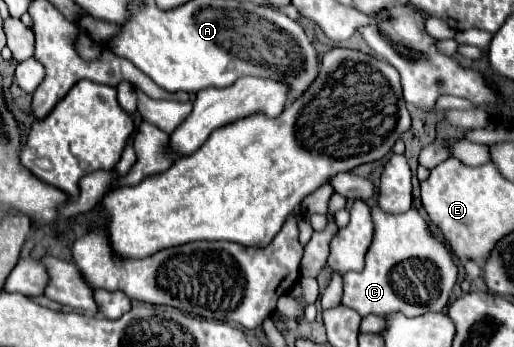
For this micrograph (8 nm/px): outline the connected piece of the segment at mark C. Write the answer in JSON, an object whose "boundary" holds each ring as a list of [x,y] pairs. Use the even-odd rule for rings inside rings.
{"boundary":[[[379,206],[371,208],[375,226],[373,242],[365,254],[365,268],[343,276],[343,306],[355,310],[359,316],[401,312],[405,316],[421,316],[425,312],[441,312],[457,284],[457,264],[451,250],[433,236],[429,224],[411,208],[403,214],[383,212]],[[425,262],[427,262],[427,292],[425,292]]]}

